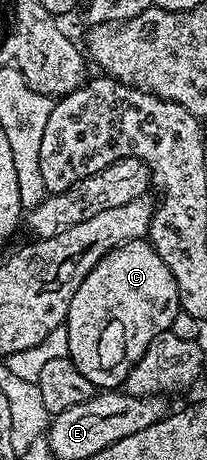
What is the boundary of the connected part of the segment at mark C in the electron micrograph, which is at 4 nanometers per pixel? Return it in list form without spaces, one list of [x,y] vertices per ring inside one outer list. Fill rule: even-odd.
[[[145,239],[143,241],[131,241],[118,248],[110,250],[104,258],[99,261],[82,279],[78,291],[74,291],[74,299],[70,299],[70,311],[66,328],[68,330],[68,356],[90,379],[90,383],[100,391],[116,391],[123,386],[126,375],[142,359],[146,347],[158,339],[158,335],[169,332],[174,317],[180,312],[180,296],[178,295],[178,283],[162,263],[162,255],[154,251],[152,242]]]

